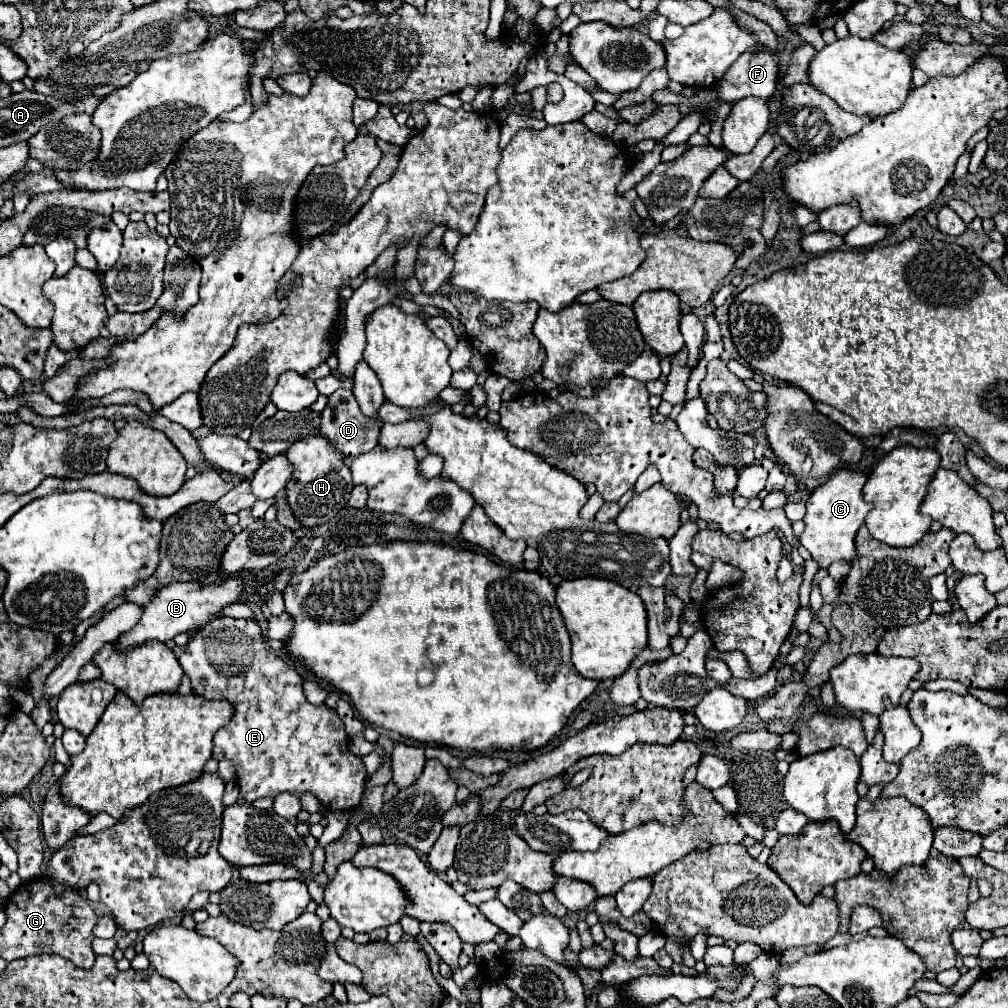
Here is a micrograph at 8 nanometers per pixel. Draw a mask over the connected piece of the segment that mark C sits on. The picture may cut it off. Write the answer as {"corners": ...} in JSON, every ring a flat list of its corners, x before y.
{"corners":[[839,469,825,483,815,487,809,493,805,503,807,513,803,517,805,531,799,539,803,539,803,547,811,553,811,557,821,565,829,567,835,561,853,561,855,557,855,533,863,525,863,519,873,509,873,505,863,499,863,485,867,483,867,473]]}

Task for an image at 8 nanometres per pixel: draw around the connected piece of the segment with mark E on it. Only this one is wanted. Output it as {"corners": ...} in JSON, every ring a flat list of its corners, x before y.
{"corners":[[219,617,207,627,201,627,191,635,185,645,179,663,185,675,191,679,193,693,205,699,227,699,235,715,231,721,221,727,213,737,213,759,229,759,235,765,237,785,241,797,247,803,253,803,259,797,277,797,283,791,301,795,303,791,313,793,327,809,333,811,351,811,357,809,363,801,367,771,359,757,355,757,347,747,347,733,339,715,331,709,311,705,303,695,303,679,299,673,289,667,275,651,269,649,261,627,257,621]]}

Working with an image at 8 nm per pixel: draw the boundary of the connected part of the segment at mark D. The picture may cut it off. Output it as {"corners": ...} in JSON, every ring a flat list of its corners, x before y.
{"corners":[[337,389,327,397,327,407,323,409,323,421,319,433,327,437,327,441,345,457,355,457,361,453,369,453,377,445,379,437,379,425,371,417,365,417,349,389]]}

